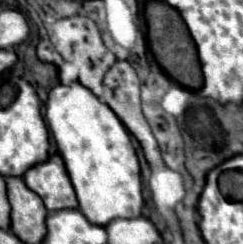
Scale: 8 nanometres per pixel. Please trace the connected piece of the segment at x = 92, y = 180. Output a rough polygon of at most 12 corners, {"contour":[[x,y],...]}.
{"contour":[[80,83],[46,121],[92,225],[140,217],[140,165],[114,111]]}

